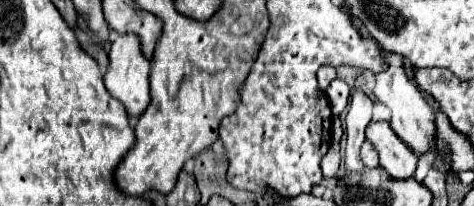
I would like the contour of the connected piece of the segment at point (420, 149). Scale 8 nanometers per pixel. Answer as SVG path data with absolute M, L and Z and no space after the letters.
M384 54L386 62L388 62L388 70L384 74L378 74L374 78L374 94L376 98L386 104L392 112L392 130L396 130L396 136L416 154L416 156L422 156L430 150L436 152L436 160L432 162L432 168L436 168L440 174L452 174L452 160L450 160L450 150L444 148L440 150L438 146L438 134L436 134L436 124L434 124L434 112L432 108L428 106L428 102L422 98L420 90L412 84L412 80L408 78L406 70L404 70L404 62L392 54Z

